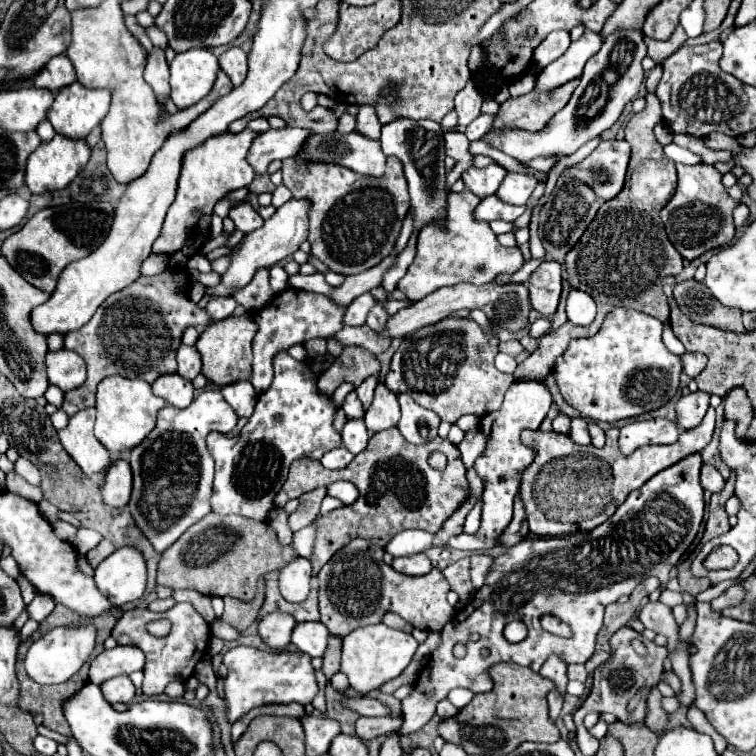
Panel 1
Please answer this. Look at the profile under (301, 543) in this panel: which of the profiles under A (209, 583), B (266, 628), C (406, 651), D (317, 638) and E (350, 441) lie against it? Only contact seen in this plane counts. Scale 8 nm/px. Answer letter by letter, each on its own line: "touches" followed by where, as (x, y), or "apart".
A: touches (294, 549)
B: apart
C: apart
D: apart
E: apart

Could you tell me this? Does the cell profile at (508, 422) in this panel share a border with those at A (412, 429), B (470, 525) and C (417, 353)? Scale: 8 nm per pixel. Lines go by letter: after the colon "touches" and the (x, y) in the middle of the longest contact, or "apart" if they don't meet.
A: apart
B: touches (480, 519)
C: touches (501, 401)

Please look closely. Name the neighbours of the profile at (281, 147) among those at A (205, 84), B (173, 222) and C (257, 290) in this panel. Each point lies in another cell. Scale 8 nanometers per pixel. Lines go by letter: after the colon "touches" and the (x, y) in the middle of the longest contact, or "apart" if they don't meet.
A: apart
B: touches (246, 154)
C: apart

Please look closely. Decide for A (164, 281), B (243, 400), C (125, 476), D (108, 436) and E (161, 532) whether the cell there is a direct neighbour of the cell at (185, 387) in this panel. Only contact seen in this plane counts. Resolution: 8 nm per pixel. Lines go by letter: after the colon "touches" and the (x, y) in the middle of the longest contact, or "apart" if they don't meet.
A: touches (162, 374)
B: apart
C: apart
D: touches (157, 395)
E: touches (182, 408)

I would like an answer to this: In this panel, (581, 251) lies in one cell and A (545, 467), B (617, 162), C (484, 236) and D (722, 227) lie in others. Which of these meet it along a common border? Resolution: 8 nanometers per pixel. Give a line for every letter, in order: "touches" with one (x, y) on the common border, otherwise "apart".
A: apart
B: touches (626, 169)
C: apart
D: touches (661, 219)

